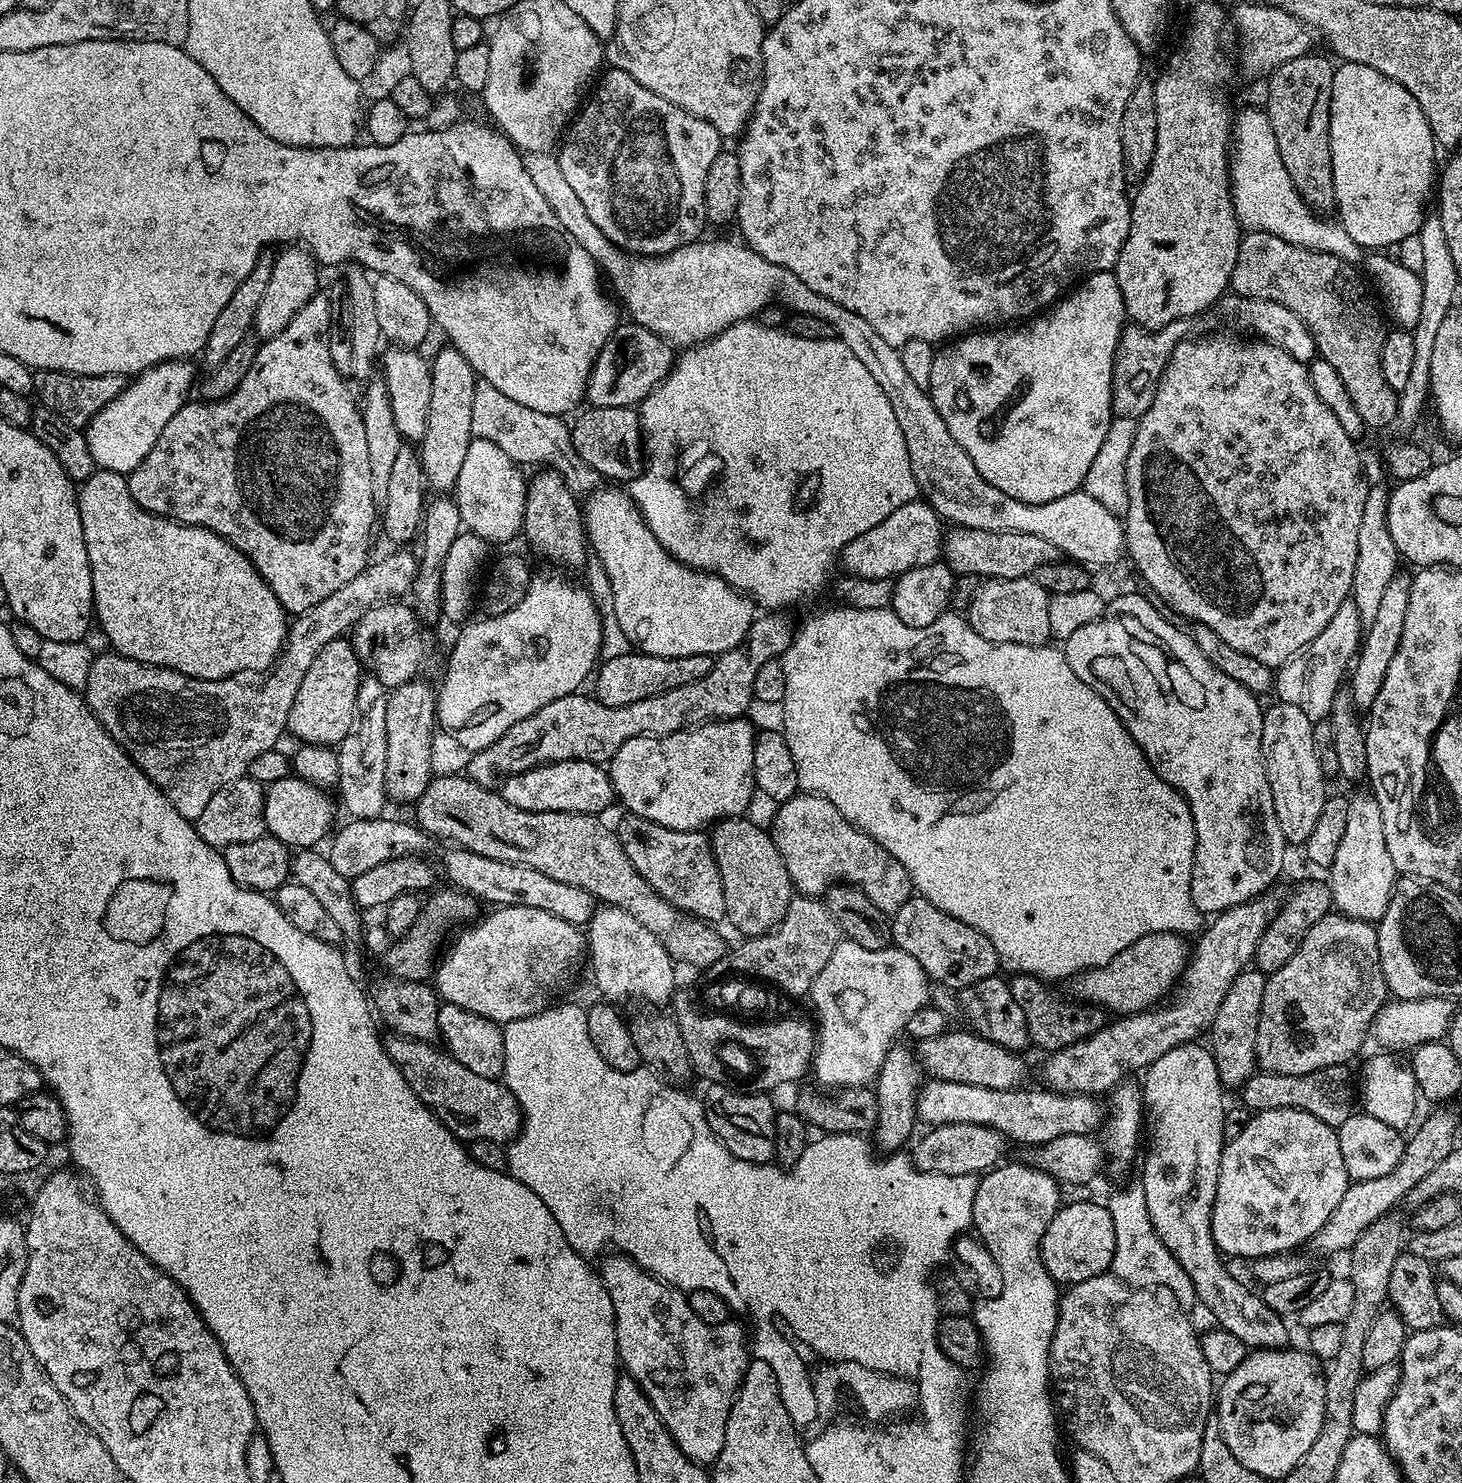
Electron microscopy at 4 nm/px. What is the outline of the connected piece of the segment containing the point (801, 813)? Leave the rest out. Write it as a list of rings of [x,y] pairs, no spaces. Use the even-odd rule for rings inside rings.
[[[797,794],[777,808],[780,809],[772,820],[770,835],[788,861],[792,887],[799,895],[819,897],[833,884],[853,884],[885,914],[898,911],[914,895],[906,866],[894,854],[882,850],[874,838],[842,818],[834,802],[815,794]]]

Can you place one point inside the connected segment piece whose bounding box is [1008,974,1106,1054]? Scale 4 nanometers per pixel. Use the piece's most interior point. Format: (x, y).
(1054, 1021)

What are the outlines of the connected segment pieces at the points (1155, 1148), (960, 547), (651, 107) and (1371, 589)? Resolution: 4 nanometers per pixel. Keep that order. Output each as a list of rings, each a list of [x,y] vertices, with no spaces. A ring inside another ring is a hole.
[[[1200,1042],[1174,1046],[1174,1050],[1166,1050],[1162,1058],[1158,1058],[1143,1073],[1142,1095],[1144,1097],[1144,1114],[1146,1117],[1146,1144],[1148,1153],[1144,1156],[1144,1197],[1146,1210],[1150,1210],[1150,1222],[1162,1238],[1162,1246],[1174,1254],[1178,1266],[1186,1270],[1190,1282],[1196,1291],[1197,1301],[1216,1319],[1219,1327],[1225,1328],[1234,1338],[1238,1338],[1250,1350],[1261,1348],[1283,1348],[1289,1343],[1288,1328],[1285,1317],[1274,1314],[1270,1306],[1266,1306],[1263,1295],[1259,1291],[1251,1292],[1240,1280],[1235,1280],[1228,1273],[1225,1257],[1214,1242],[1212,1233],[1212,1211],[1214,1210],[1214,1194],[1218,1190],[1218,1170],[1220,1159],[1224,1153],[1224,1104],[1225,1089],[1218,1078],[1218,1066],[1214,1062],[1211,1051]]]
[[[959,526],[947,529],[942,556],[956,576],[990,580],[1031,576],[1038,566],[1053,564],[1058,559],[1056,547],[1035,534],[998,534],[994,530],[974,530]]]
[[[609,67],[607,71],[608,73],[604,72],[599,77],[598,83],[591,89],[586,103],[579,109],[578,115],[571,121],[570,127],[563,133],[562,139],[559,141],[558,159],[566,183],[574,190],[574,194],[578,194],[578,199],[582,202],[586,214],[594,222],[594,226],[598,226],[598,230],[602,234],[606,234],[609,242],[618,245],[626,252],[636,256],[664,256],[667,252],[681,248],[683,244],[697,243],[702,236],[700,231],[706,228],[706,206],[704,205],[706,173],[710,171],[714,158],[718,158],[718,154],[722,150],[722,138],[718,134],[718,130],[714,130],[714,126],[710,122],[674,106],[674,102],[666,102],[666,98],[658,98],[658,94],[654,94],[654,90],[646,90],[646,86],[634,82],[634,78],[630,78],[630,74],[613,67]]]
[[[1373,483],[1366,494],[1366,506],[1362,510],[1362,523],[1358,525],[1358,562],[1354,562],[1354,582],[1350,599],[1358,606],[1358,614],[1363,624],[1374,622],[1378,606],[1390,583],[1402,564],[1402,557],[1396,551],[1394,538],[1390,538],[1388,529],[1389,489]]]

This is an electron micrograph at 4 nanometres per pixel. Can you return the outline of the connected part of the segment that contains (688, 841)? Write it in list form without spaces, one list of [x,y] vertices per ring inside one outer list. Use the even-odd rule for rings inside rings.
[[[624,814],[614,831],[622,842],[626,858],[634,862],[634,870],[646,878],[658,895],[670,901],[681,913],[697,920],[717,922],[725,919],[722,878],[709,837],[703,831],[670,830],[631,814]]]

